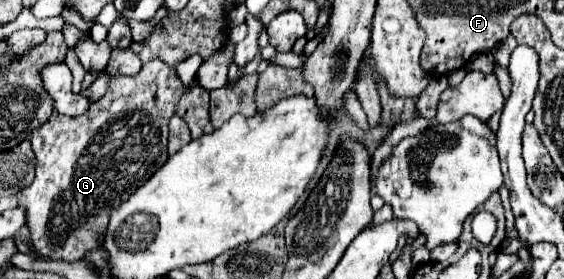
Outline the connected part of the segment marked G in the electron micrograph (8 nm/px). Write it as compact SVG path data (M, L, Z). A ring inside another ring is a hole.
M157 58L143 64L137 76L115 76L109 84L107 94L99 102L95 102L85 114L53 114L47 124L31 132L31 144L37 156L35 180L31 186L19 192L17 198L19 204L27 208L31 244L43 258L73 262L83 258L87 252L103 246L103 236L111 212L167 162L169 120L175 114L175 106L181 94L183 84L177 76L176 66L167 66Z

